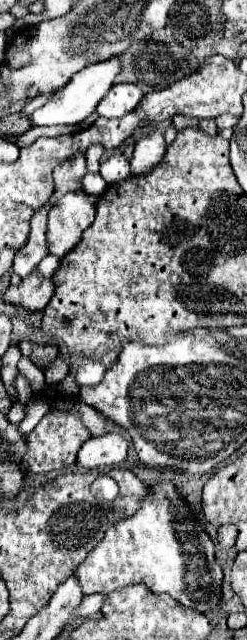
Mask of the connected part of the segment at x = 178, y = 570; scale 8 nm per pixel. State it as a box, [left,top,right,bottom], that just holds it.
[75,482,223,610]

